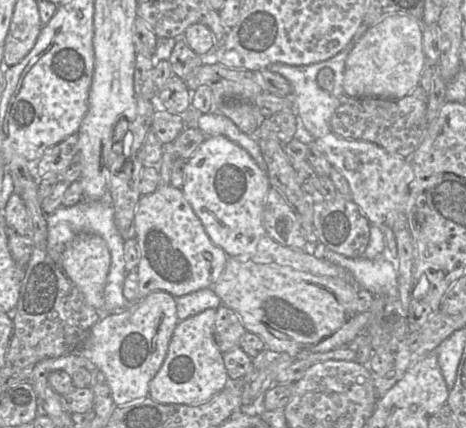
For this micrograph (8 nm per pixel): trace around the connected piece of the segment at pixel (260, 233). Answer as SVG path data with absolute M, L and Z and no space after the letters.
M217 135L207 137L194 154L186 160L184 181L180 189L185 200L190 204L193 212L201 221L211 242L220 247L228 257L249 258L258 264L276 263L318 276L353 281L350 273L345 268L315 257L308 249L300 250L283 246L268 235L263 226L263 211L270 188L271 185L267 172L262 170L252 157L238 144L225 136Z

